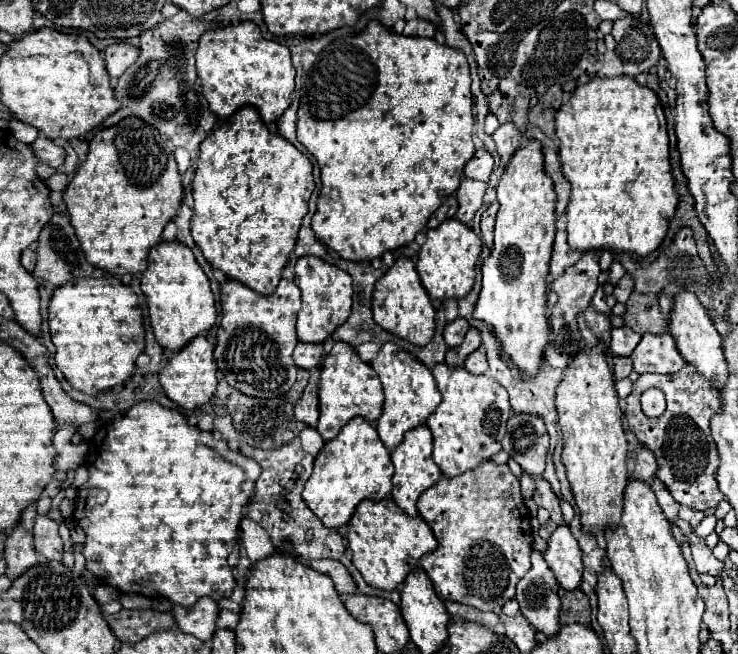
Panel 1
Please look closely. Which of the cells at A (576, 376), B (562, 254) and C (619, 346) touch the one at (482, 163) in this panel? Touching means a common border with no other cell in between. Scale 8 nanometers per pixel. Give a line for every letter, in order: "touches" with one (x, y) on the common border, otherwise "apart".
A: apart
B: apart
C: apart

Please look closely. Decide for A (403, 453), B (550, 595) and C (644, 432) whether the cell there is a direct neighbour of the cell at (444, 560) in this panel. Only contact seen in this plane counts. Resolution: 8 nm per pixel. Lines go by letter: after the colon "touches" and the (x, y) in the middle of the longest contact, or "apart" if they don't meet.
A: touches (422, 493)
B: touches (524, 574)
C: apart

